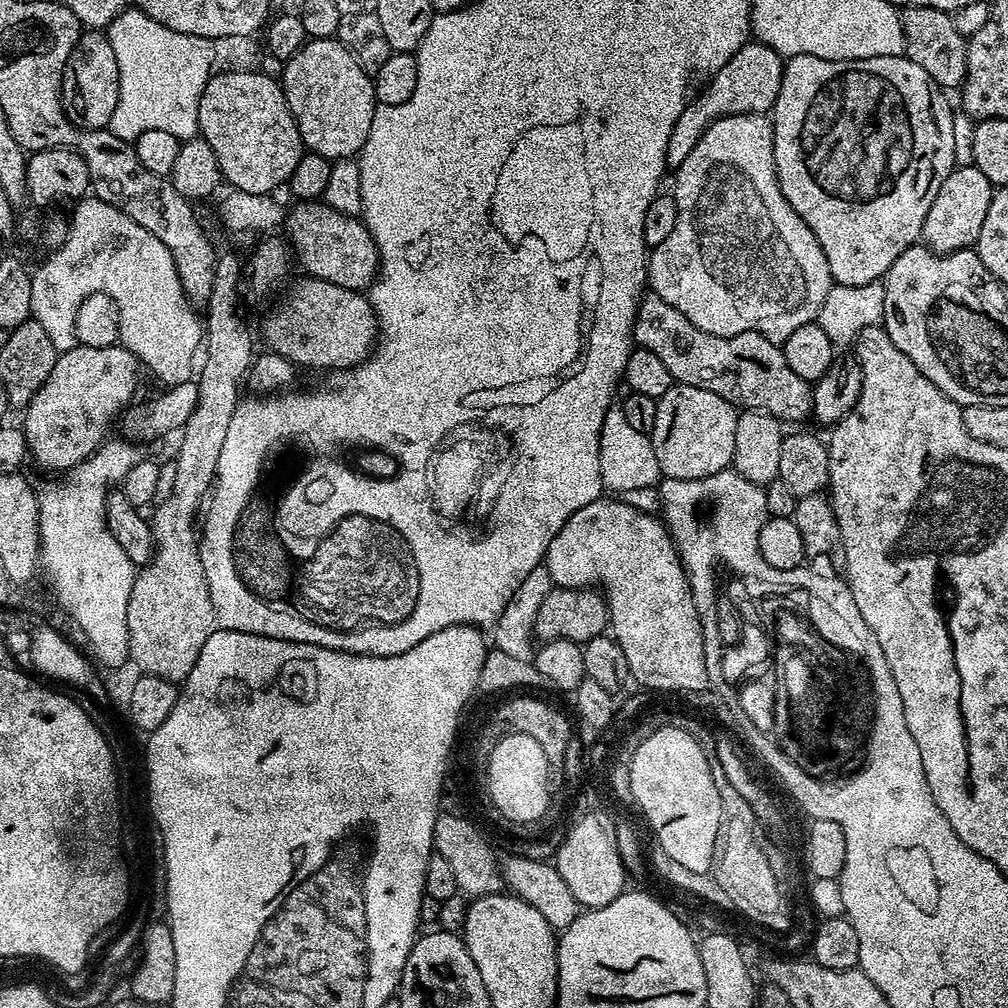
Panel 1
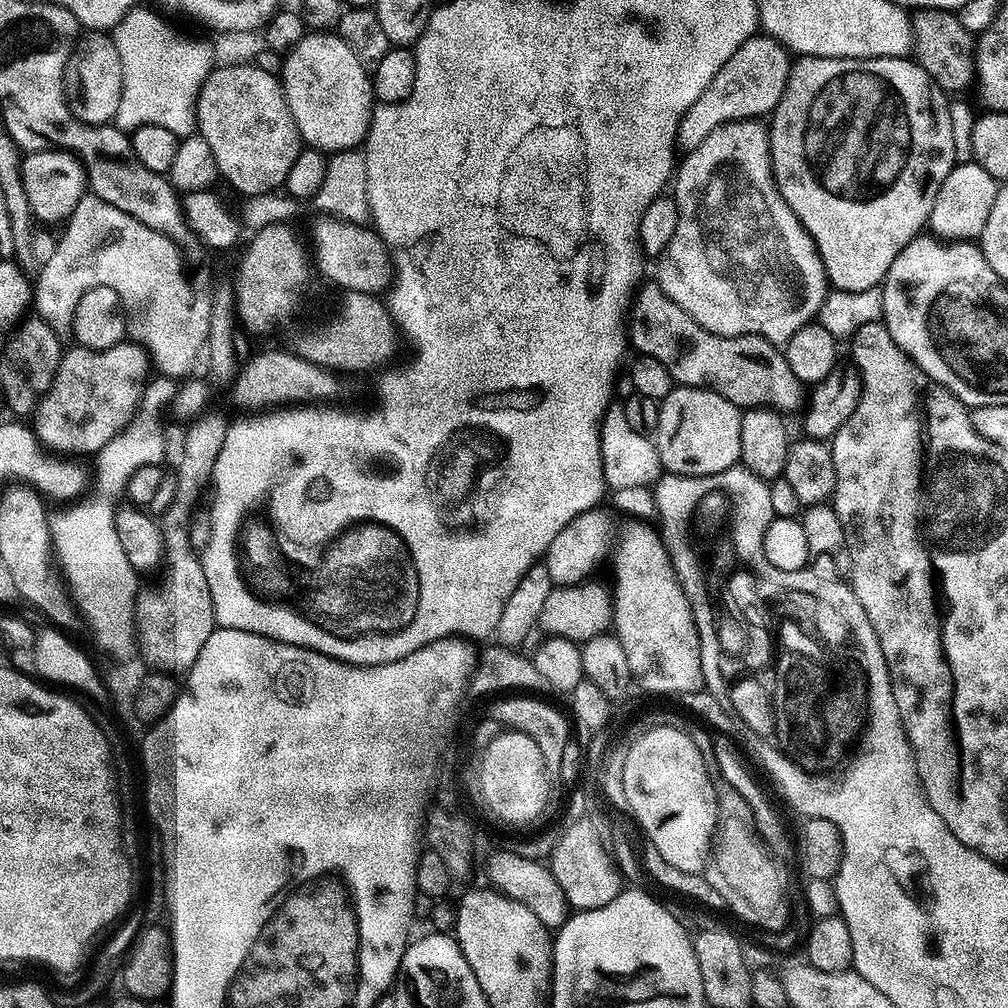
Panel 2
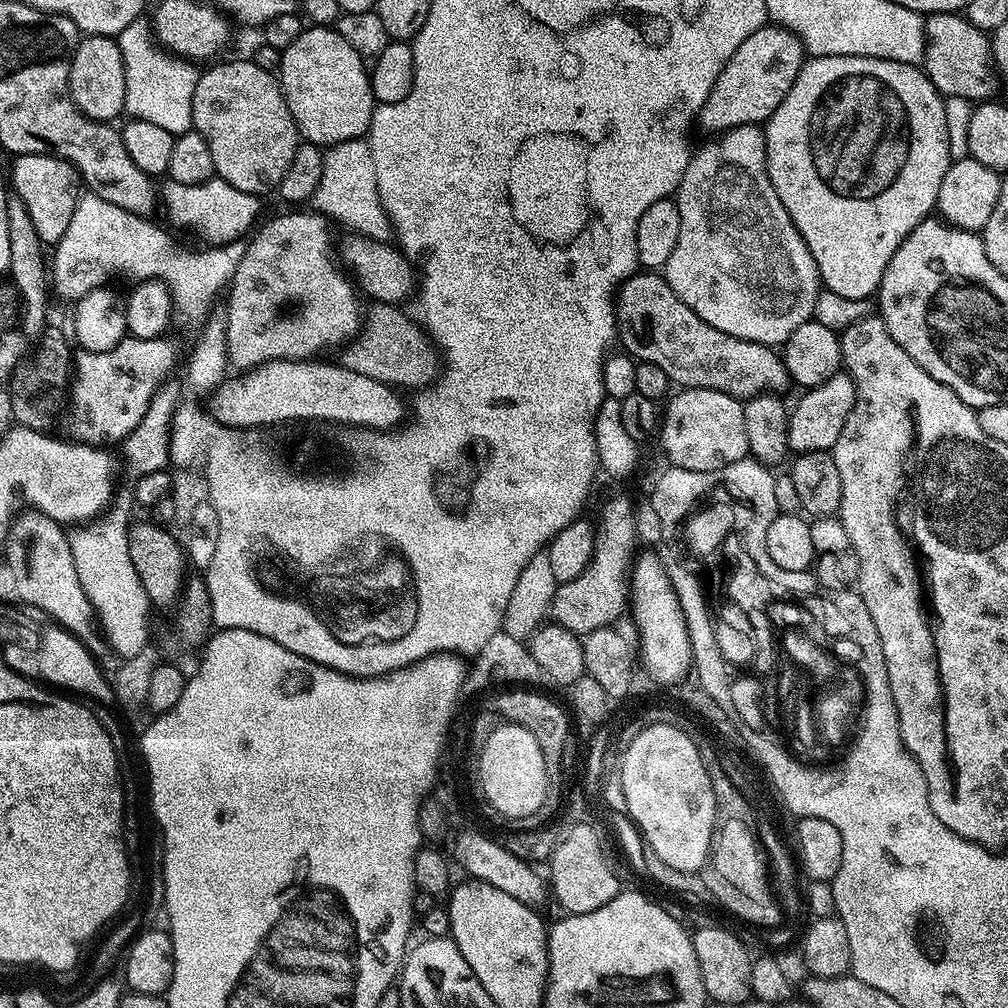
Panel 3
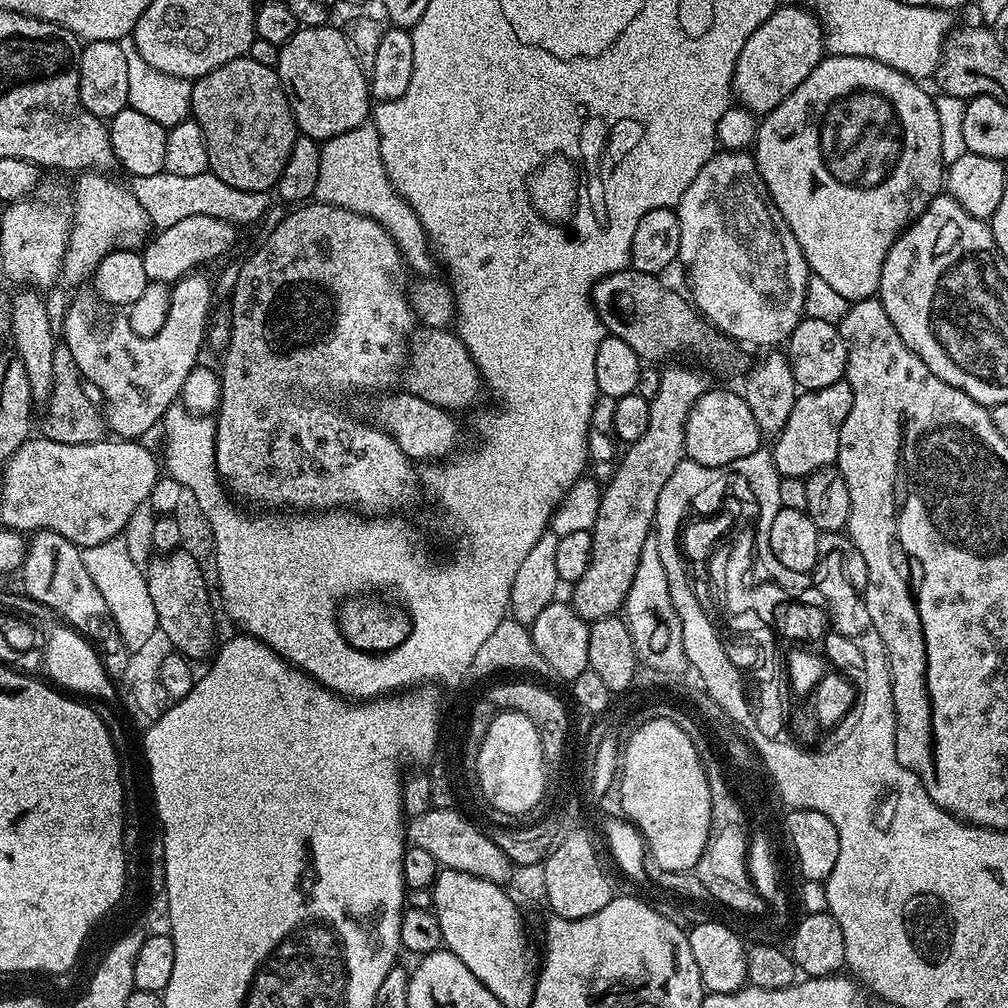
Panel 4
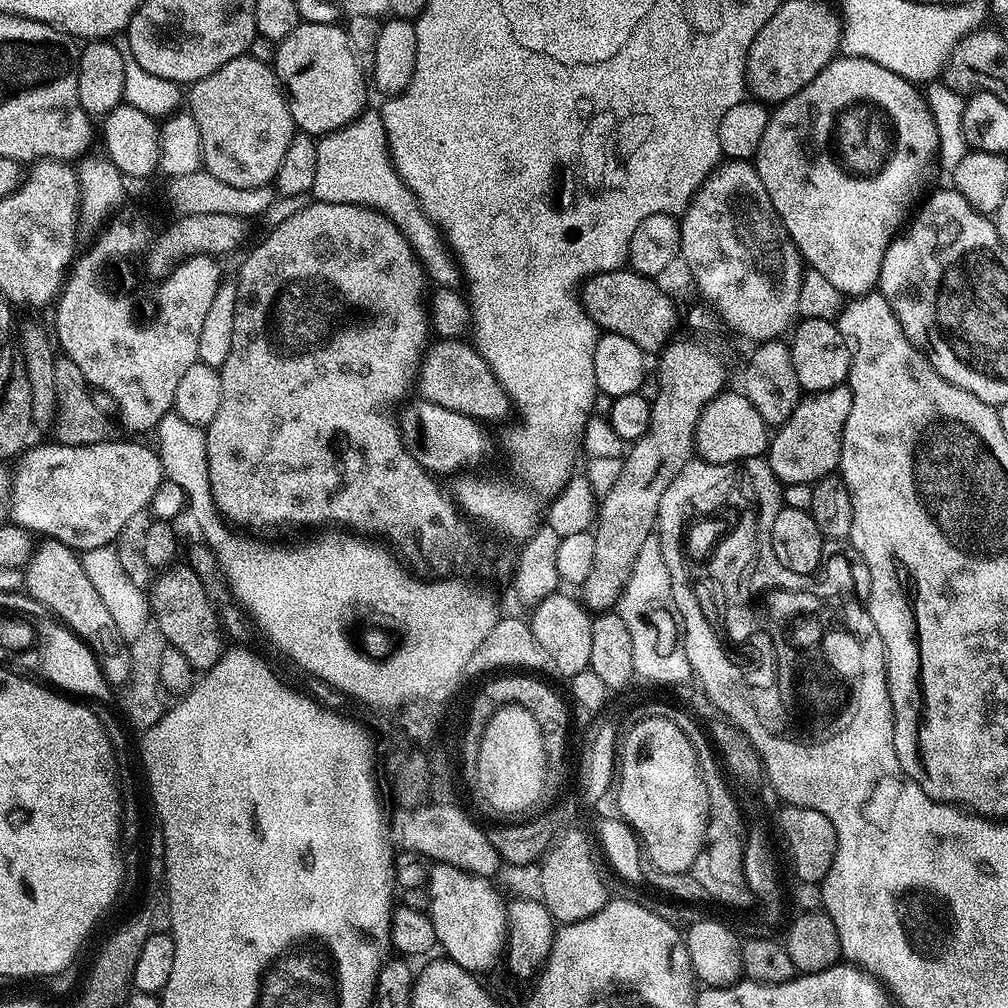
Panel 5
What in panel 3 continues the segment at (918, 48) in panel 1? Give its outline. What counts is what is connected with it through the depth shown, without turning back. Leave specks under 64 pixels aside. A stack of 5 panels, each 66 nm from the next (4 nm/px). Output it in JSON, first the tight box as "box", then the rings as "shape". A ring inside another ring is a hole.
{"box":[922,12,1002,102],"shape":[[[933,12],[925,21],[925,44],[922,70],[940,95],[984,102],[1000,88],[1002,76],[992,56],[992,41],[986,32],[976,28],[955,12]]]}

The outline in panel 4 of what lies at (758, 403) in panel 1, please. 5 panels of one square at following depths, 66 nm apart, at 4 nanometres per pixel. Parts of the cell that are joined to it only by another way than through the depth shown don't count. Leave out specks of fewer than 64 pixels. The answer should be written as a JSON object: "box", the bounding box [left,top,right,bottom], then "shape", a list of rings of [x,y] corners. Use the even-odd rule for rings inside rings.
{"box":[590,266,733,363],"shape":[[[629,266],[598,281],[592,287],[590,299],[605,329],[622,338],[622,342],[626,342],[626,346],[644,362],[660,362],[656,360],[668,360],[679,352],[689,352],[700,360],[722,363],[731,354],[733,341],[705,323],[685,297],[684,301],[660,279],[659,275],[637,272]]]}

